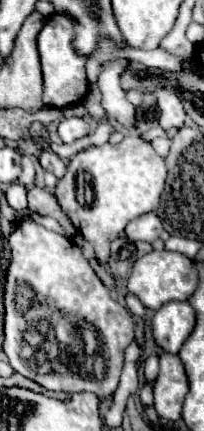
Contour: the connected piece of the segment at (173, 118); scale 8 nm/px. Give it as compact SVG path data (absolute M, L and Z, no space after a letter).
M166 87L156 91L154 95L156 95L158 107L160 107L160 127L164 127L166 131L180 129L186 123L186 113L182 109L178 95Z

